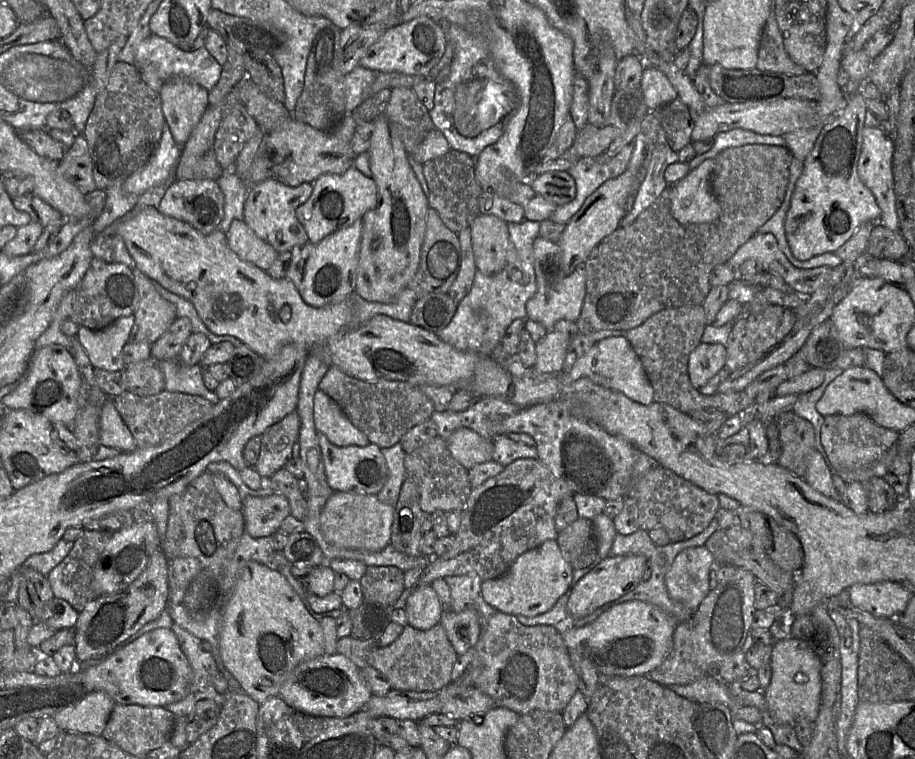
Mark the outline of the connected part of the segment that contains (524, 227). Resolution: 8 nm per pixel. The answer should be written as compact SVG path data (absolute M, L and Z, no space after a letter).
M523 220L521 223L507 224L509 238L515 247L517 259L508 263L500 272L486 276L476 271L469 293L458 303L457 310L450 323L438 337L457 350L490 355L500 345L506 329L516 319L527 317L526 303L537 290L535 268L533 264L533 243L539 236L540 223Z

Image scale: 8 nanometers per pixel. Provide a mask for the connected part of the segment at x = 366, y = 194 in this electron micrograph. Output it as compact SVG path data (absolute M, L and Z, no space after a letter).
M354 165L342 173L324 174L313 184L310 198L296 209L296 216L312 243L352 225L376 204L377 185L374 179L364 175Z

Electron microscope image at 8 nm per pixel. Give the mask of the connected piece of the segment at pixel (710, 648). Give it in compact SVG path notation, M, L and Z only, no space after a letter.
M737 568L730 580L711 589L697 609L691 613L690 618L677 625L670 653L659 666L647 674L647 677L667 688L675 684L687 684L706 676L717 677L721 665L742 650L750 633L753 614L756 610L754 590L756 581L757 578L751 571Z

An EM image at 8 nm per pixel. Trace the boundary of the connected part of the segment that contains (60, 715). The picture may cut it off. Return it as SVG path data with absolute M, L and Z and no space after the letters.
M89 692L75 704L55 713L55 720L60 731L80 732L101 735L115 702L105 692Z

